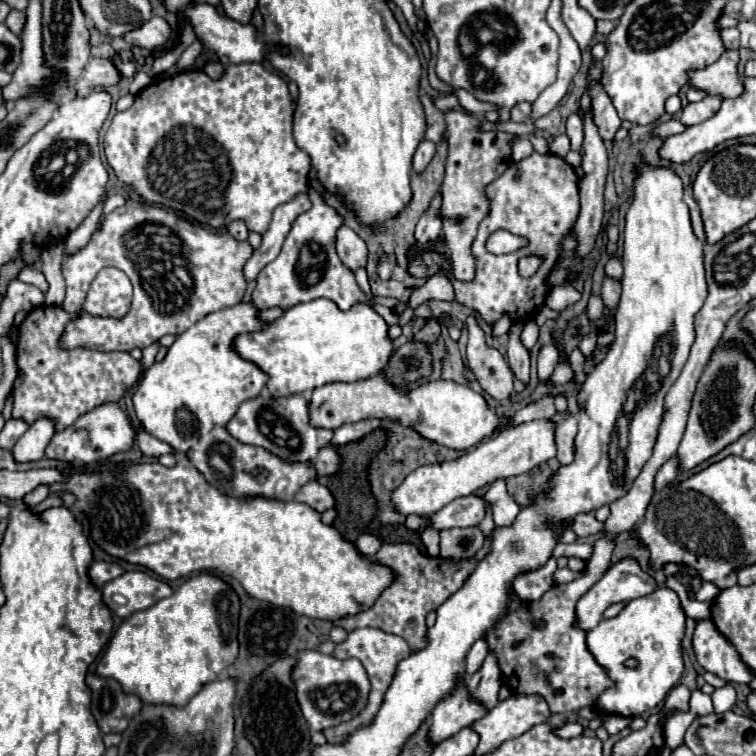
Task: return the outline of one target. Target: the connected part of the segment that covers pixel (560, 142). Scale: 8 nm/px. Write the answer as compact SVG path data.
M565 134L555 136L555 138L553 138L553 142L551 142L551 146L549 146L549 152L551 152L551 154L555 154L555 156L565 158L565 154L569 152L569 138L567 138Z

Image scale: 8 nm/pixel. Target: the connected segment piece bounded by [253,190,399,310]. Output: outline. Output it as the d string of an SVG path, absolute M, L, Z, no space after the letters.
M309 190L309 198L313 200L313 208L295 220L289 236L285 238L281 254L273 262L269 262L257 276L257 286L253 290L255 308L291 308L295 304L311 302L317 298L333 300L339 310L349 310L357 302L367 302L369 306L383 304L389 308L397 306L399 302L395 298L365 296L365 292L355 282L353 272L347 266L343 266L335 252L333 240L337 228L343 224L343 218L331 206L327 206L315 190Z

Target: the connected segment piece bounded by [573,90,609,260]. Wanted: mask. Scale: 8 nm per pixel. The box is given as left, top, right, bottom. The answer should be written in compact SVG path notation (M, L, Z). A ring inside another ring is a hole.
M585 90L581 96L581 110L583 110L583 132L585 132L585 140L583 140L583 148L581 148L581 156L583 156L583 170L585 176L579 180L579 196L581 196L581 212L579 218L575 222L573 228L577 228L577 232L581 232L581 252L577 252L577 258L585 258L589 254L589 250L595 244L595 236L601 230L601 220L603 220L603 190L605 190L605 178L609 172L609 154L605 150L603 138L599 136L597 124L593 122L593 112L591 112L591 96Z

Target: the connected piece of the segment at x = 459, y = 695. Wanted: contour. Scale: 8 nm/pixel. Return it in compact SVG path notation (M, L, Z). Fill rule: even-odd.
M461 682L461 688L457 688L457 692L449 696L449 700L441 700L441 704L437 704L437 708L433 710L427 740L429 744L437 746L443 740L455 736L461 728L471 726L485 714L487 710L481 708L481 704L473 704L473 700L469 700L465 682Z

